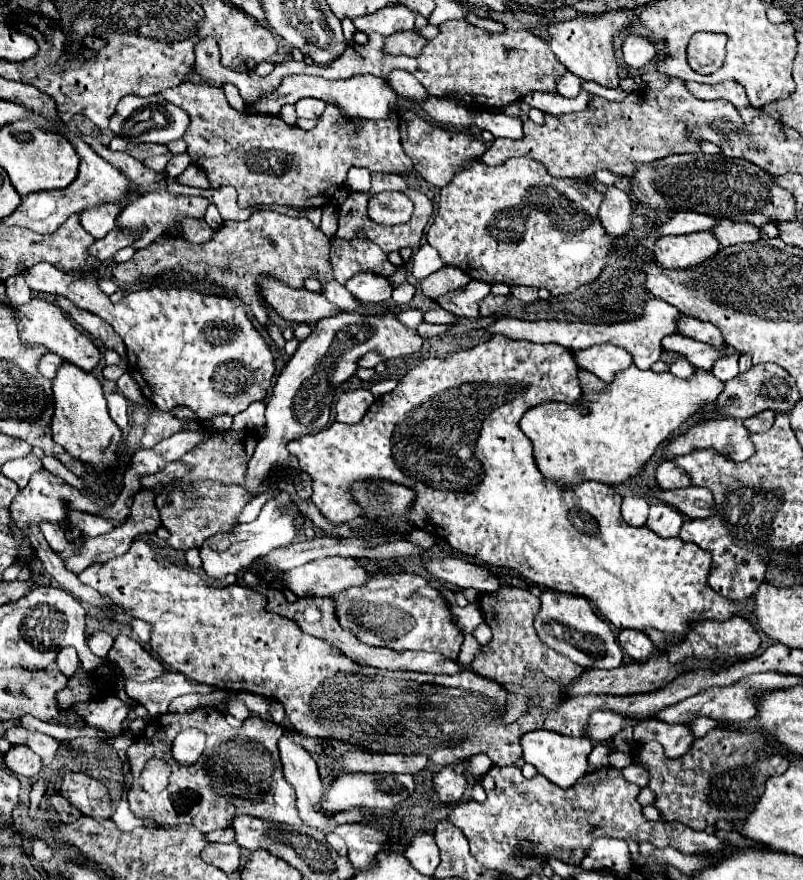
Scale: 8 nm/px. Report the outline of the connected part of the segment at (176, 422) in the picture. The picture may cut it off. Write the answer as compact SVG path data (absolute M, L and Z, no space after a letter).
M151 408L151 414L149 414L147 422L145 422L145 432L143 432L143 438L141 438L141 448L153 448L163 438L169 438L175 432L181 432L185 428L183 424L185 424L183 420L171 416L169 412Z

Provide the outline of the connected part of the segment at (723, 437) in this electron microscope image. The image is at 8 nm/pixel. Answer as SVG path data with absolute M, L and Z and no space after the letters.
M719 418L695 424L687 434L665 446L665 452L667 458L673 458L701 448L715 448L735 462L747 460L755 452L755 446L749 442L749 430L741 424L741 420L735 418Z

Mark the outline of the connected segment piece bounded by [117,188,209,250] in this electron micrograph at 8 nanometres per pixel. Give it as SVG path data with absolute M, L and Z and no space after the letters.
M157 188L157 190L147 190L143 192L139 198L135 198L133 202L129 202L119 218L117 218L117 228L139 228L139 226L147 226L147 232L143 232L143 236L139 240L135 240L135 248L145 248L149 244L155 242L155 238L163 236L163 230L171 224L181 222L185 216L189 218L201 218L201 214L207 210L209 202L205 198L197 198L197 196L175 196L171 192L167 192L165 188Z

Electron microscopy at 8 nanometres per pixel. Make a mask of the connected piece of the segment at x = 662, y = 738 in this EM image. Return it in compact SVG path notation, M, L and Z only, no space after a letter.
M647 720L647 724L635 726L635 740L639 744L657 740L669 758L679 758L693 742L687 724L663 724L663 720Z

